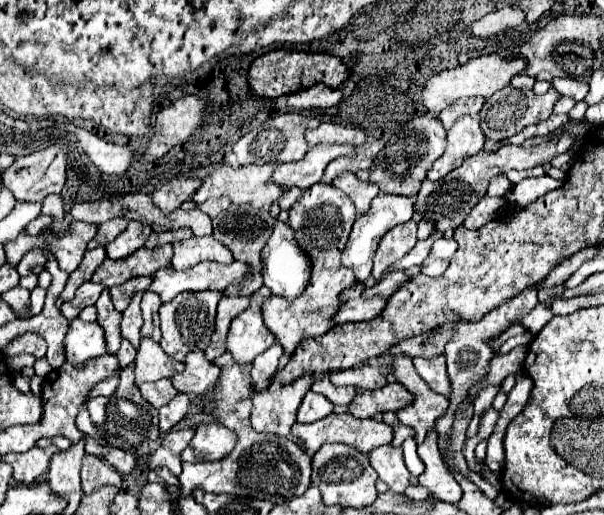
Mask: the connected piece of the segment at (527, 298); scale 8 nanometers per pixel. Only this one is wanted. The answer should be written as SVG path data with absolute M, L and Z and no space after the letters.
M528 287L524 289L522 293L518 293L516 297L504 301L500 307L488 311L480 321L456 321L454 323L454 335L450 337L450 341L446 343L446 369L448 369L448 379L452 381L452 397L448 399L450 405L444 413L444 417L440 417L440 421L436 421L436 431L438 431L438 443L440 443L440 449L446 451L448 447L448 441L446 441L446 433L450 431L452 427L452 421L454 421L454 411L456 407L468 397L468 389L472 385L476 385L488 371L488 361L494 357L494 349L488 345L488 341L492 337L496 337L498 333L502 333L504 329L508 329L510 325L518 323L520 317L524 317L526 313L530 313L538 303L538 297L536 297L536 287Z

